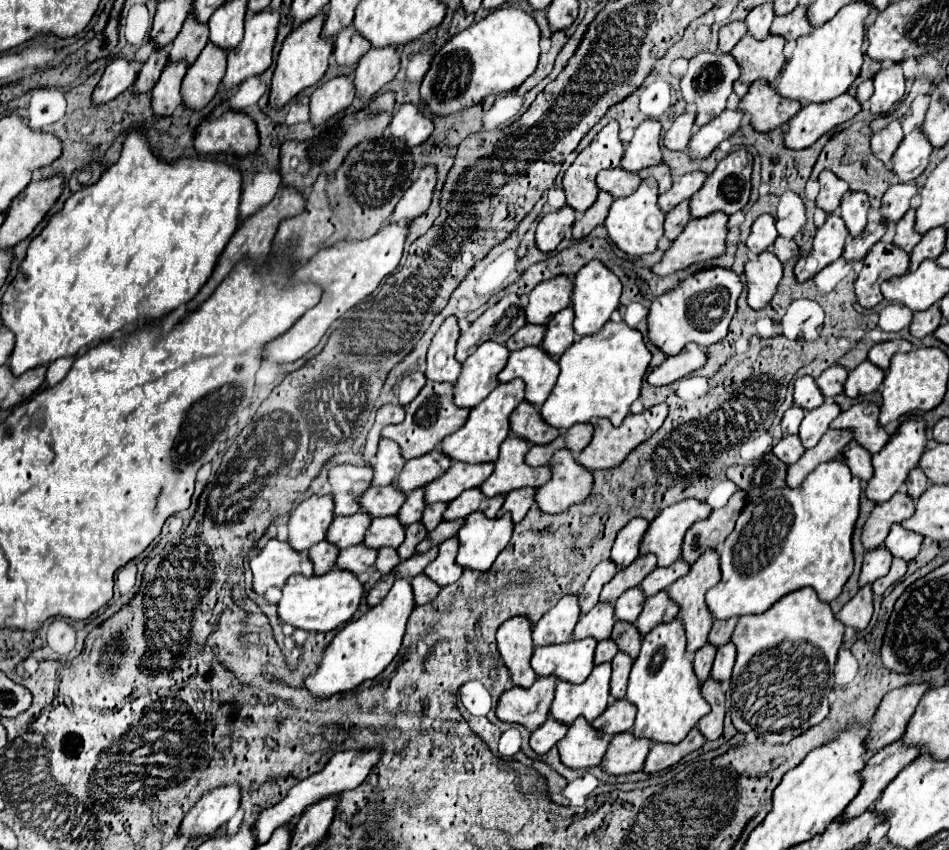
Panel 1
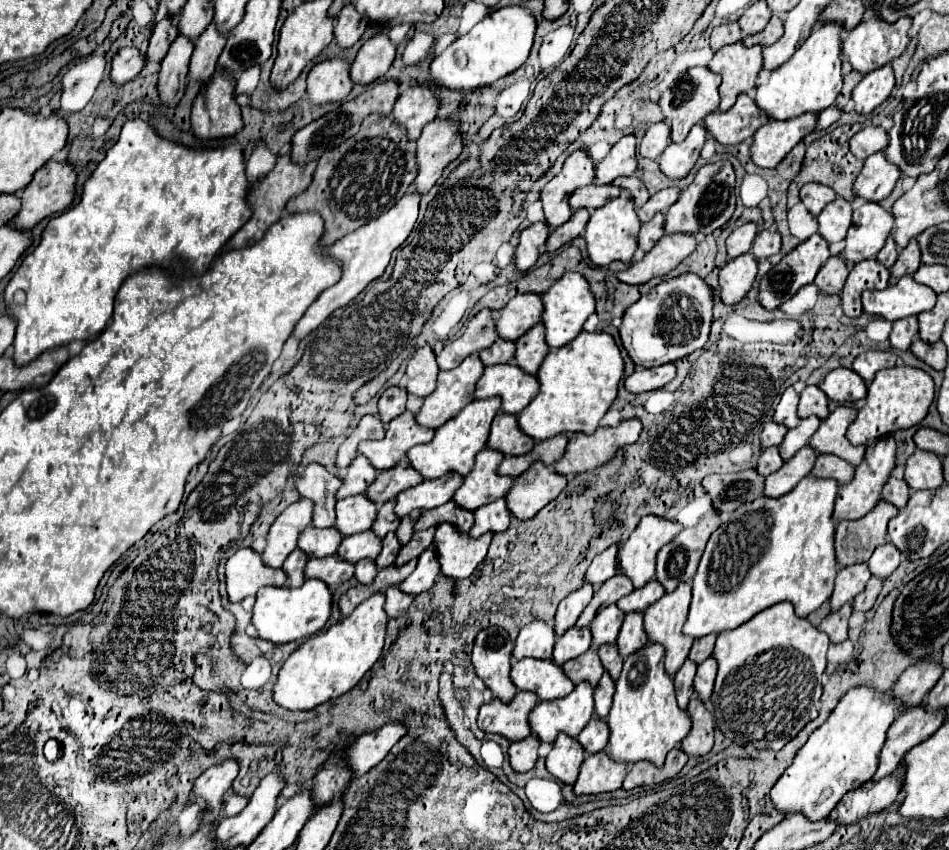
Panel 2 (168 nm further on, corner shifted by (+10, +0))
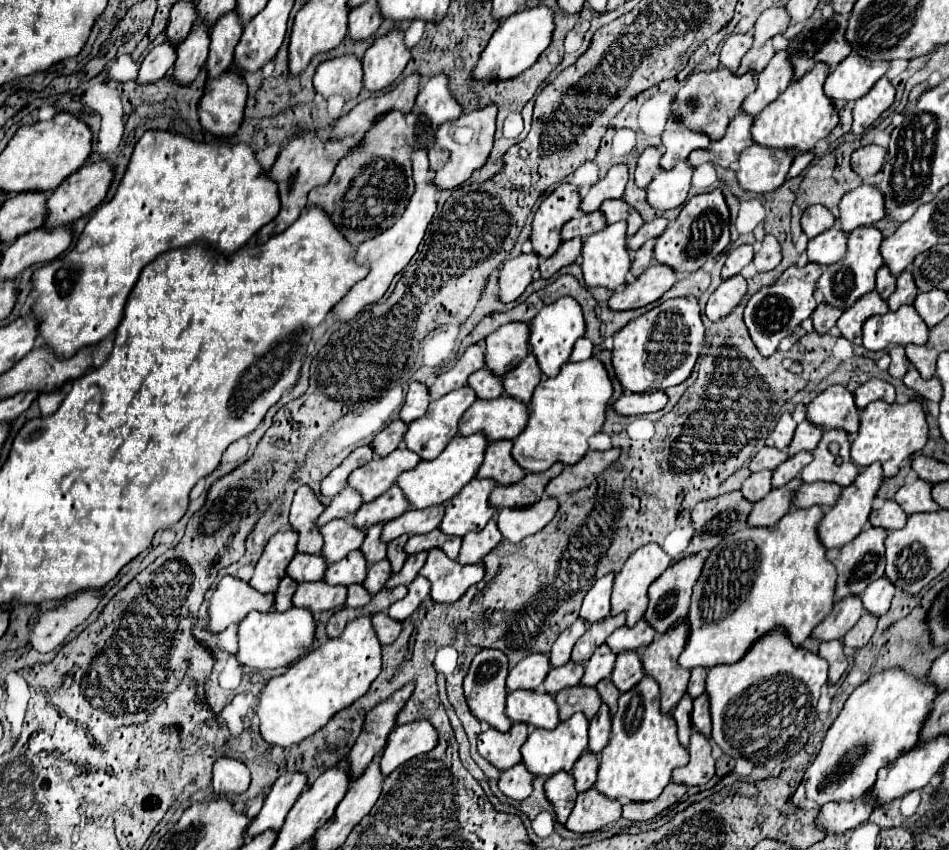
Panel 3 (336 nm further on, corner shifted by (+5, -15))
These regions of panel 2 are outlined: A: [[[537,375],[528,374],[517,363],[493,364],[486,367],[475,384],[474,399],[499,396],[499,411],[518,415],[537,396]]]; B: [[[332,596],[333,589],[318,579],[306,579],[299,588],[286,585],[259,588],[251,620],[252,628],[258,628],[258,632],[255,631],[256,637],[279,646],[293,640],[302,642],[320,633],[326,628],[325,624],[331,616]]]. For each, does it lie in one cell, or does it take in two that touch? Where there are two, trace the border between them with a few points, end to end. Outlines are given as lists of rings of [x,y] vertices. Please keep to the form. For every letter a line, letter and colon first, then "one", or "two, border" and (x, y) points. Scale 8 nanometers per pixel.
A: one
B: one

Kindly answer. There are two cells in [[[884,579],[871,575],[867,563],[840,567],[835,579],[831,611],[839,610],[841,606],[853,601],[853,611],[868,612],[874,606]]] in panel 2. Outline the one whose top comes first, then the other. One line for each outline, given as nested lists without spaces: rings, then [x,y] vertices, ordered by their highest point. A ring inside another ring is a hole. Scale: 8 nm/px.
[[[867,563],[840,567],[832,597],[829,599],[831,611],[839,610],[844,604],[853,601],[854,597],[864,590],[870,579],[871,572]]]
[[[871,575],[871,579],[866,583],[864,590],[854,597],[853,611],[866,613],[872,609],[880,594],[880,590],[883,588],[883,582],[884,579]]]

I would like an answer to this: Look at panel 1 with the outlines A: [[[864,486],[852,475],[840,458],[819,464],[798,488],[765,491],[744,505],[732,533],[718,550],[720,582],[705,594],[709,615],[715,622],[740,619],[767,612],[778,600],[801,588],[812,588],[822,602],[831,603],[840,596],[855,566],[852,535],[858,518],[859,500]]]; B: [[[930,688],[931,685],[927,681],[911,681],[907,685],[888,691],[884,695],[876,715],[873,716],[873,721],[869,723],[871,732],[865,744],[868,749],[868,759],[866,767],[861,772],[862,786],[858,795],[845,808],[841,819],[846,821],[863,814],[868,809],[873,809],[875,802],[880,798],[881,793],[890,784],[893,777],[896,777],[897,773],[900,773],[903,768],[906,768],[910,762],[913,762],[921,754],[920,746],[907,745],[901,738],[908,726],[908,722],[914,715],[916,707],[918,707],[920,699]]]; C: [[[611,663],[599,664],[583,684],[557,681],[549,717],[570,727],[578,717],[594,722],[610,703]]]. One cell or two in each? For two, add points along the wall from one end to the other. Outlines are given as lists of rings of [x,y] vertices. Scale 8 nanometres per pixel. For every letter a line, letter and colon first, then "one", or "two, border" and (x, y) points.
A: one
B: two, border (900, 739), (884, 745), (868, 756)
C: one

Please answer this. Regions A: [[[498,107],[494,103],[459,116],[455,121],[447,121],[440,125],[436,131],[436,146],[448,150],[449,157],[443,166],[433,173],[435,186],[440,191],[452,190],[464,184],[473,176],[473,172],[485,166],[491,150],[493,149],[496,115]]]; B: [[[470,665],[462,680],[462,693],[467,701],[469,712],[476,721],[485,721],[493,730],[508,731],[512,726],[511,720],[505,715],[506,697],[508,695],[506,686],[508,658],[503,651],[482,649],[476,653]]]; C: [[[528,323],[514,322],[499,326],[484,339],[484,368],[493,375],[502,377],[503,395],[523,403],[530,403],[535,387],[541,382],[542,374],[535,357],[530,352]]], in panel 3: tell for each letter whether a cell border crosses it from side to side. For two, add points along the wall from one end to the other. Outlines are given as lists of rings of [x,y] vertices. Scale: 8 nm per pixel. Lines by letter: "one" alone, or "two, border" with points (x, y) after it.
A: one
B: one
C: two, border (530, 352), (515, 366), (501, 376)

